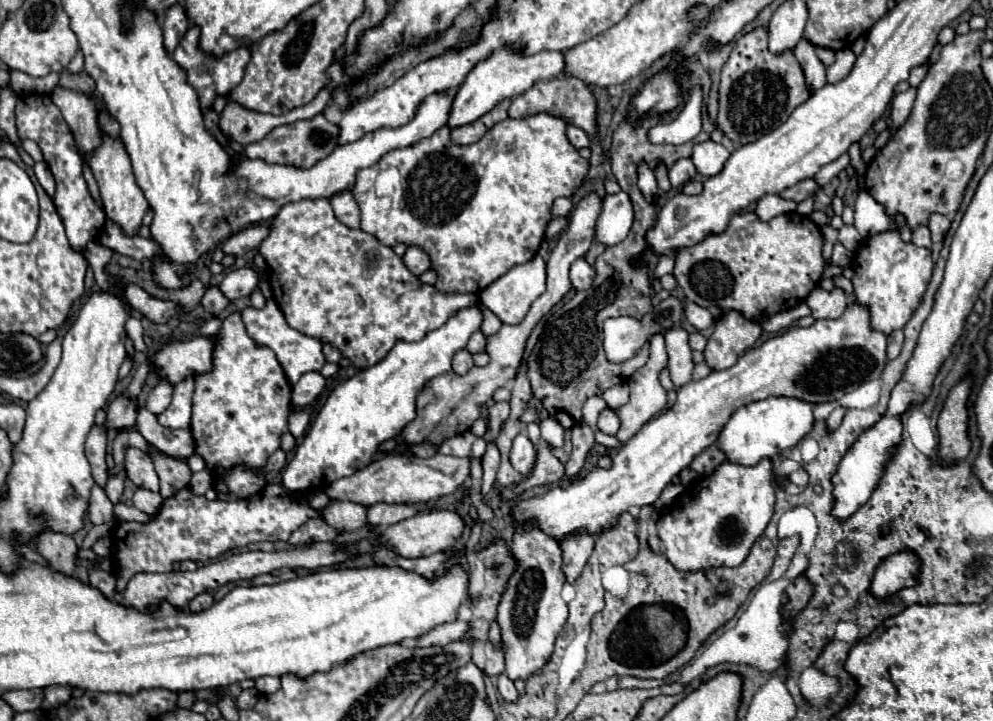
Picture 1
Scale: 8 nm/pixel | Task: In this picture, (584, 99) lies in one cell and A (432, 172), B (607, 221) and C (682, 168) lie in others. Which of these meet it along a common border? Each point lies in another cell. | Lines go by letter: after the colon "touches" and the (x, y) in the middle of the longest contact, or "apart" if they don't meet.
A: touches (540, 113)
B: apart
C: apart

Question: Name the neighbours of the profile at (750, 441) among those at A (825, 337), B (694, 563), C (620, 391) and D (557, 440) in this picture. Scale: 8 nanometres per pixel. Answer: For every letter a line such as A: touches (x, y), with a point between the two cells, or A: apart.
A: touches (758, 401)
B: touches (749, 465)
C: apart
D: apart

